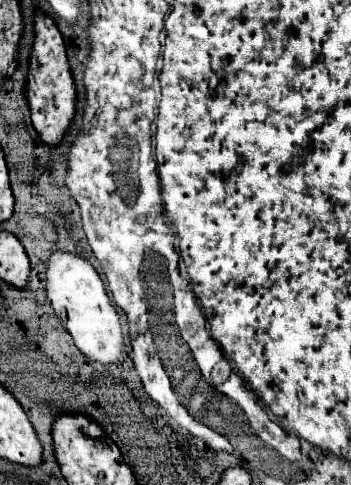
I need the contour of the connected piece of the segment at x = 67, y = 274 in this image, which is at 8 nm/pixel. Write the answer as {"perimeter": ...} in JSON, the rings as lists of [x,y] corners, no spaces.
{"perimeter":[[[53,253],[45,271],[45,291],[57,318],[75,339],[77,349],[103,365],[115,363],[123,351],[119,313],[113,309],[99,273],[89,261],[73,253]]]}

